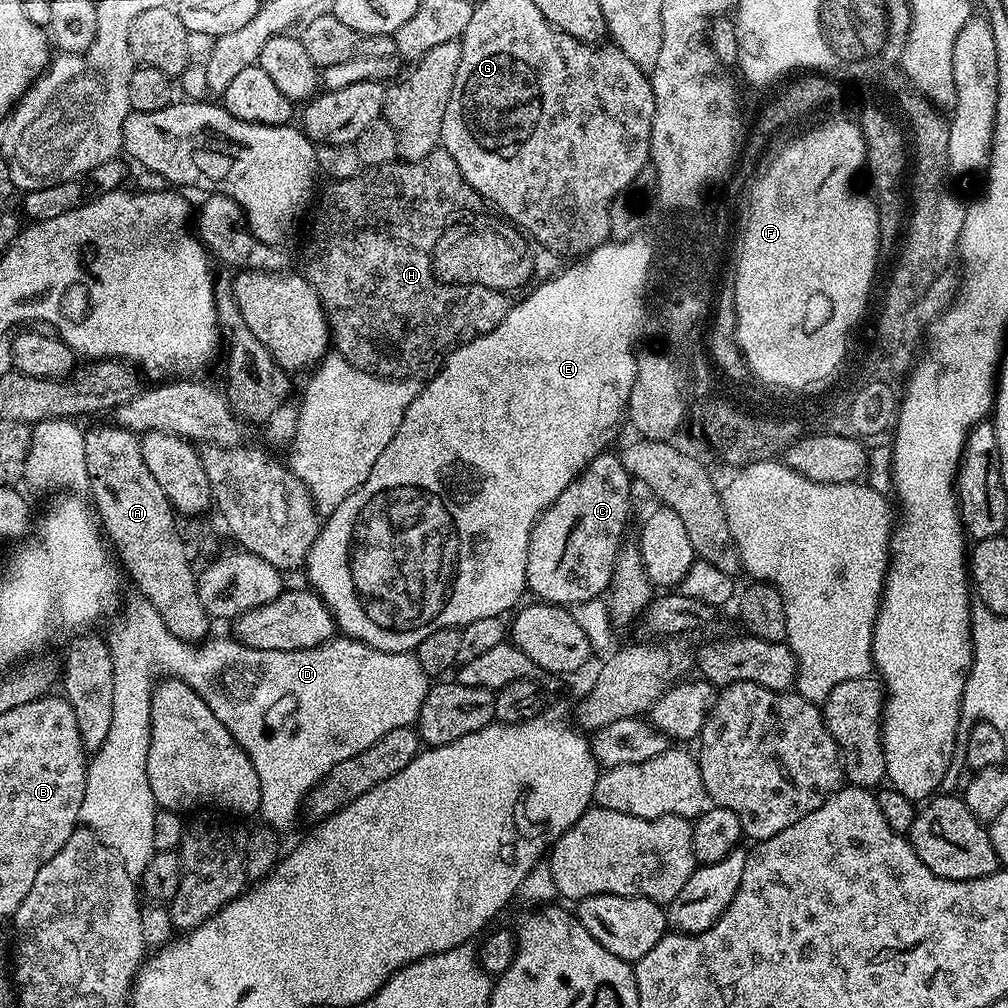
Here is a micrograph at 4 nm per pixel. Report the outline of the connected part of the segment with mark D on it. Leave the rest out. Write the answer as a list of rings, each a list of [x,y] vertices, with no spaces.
[[[135,590],[129,592],[129,596],[124,600],[124,613],[121,614],[120,621],[113,626],[112,636],[107,637],[108,646],[112,653],[112,661],[114,662],[114,710],[110,714],[110,730],[106,734],[106,742],[102,742],[102,746],[91,757],[88,766],[86,790],[84,791],[82,810],[80,811],[80,824],[83,827],[92,829],[99,836],[100,841],[111,852],[116,853],[117,858],[122,862],[122,866],[126,866],[126,874],[130,874],[134,878],[139,878],[142,875],[150,862],[150,858],[156,852],[156,847],[154,846],[154,818],[158,809],[154,794],[150,790],[150,782],[146,778],[146,762],[148,761],[150,738],[152,737],[150,734],[150,706],[152,705],[152,689],[154,687],[152,676],[157,675],[156,677],[185,680],[202,697],[206,702],[206,706],[210,706],[210,710],[214,710],[214,718],[218,718],[218,722],[222,722],[222,726],[226,726],[226,730],[232,732],[232,737],[243,748],[252,748],[252,752],[264,752],[264,748],[256,748],[256,740],[260,740],[260,744],[264,744],[264,740],[272,740],[272,736],[276,736],[276,740],[300,740],[300,736],[308,736],[308,740],[312,740],[312,736],[320,736],[320,740],[324,740],[324,736],[328,736],[328,728],[348,728],[348,736],[356,736],[356,748],[366,750],[366,746],[374,746],[374,742],[378,742],[378,738],[382,738],[382,734],[390,734],[390,730],[395,728],[407,728],[415,725],[416,716],[420,712],[420,707],[430,687],[430,677],[422,670],[418,658],[412,652],[387,652],[347,638],[333,638],[313,648],[290,650],[289,652],[283,652],[282,650],[254,650],[235,638],[229,638],[229,640],[209,638],[199,646],[187,644],[178,638],[174,638],[174,634],[170,634],[170,630],[166,630],[166,622],[162,622],[158,610],[154,610],[154,606],[145,601],[143,594]]]

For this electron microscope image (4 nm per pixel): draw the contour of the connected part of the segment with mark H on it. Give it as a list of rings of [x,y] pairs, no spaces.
[[[441,146],[441,147],[438,147],[438,148],[436,148],[436,149],[434,149],[434,150],[433,150],[433,152],[431,152],[431,153],[430,153],[430,154],[426,154],[426,158],[422,158],[422,159],[421,159],[421,160],[409,160],[409,161],[407,161],[407,162],[393,162],[393,163],[391,163],[391,164],[380,164],[380,165],[378,165],[378,166],[377,166],[377,167],[376,167],[376,168],[364,168],[364,169],[363,169],[363,170],[361,170],[361,171],[360,171],[360,173],[359,173],[359,174],[358,174],[358,175],[356,175],[356,176],[351,176],[351,177],[350,177],[350,178],[349,178],[349,180],[338,180],[338,181],[335,181],[335,182],[332,182],[332,183],[329,183],[329,184],[328,184],[328,185],[327,185],[327,186],[328,186],[328,187],[329,187],[329,188],[328,188],[328,189],[326,189],[326,190],[325,190],[325,192],[324,192],[324,193],[322,193],[322,194],[321,194],[321,196],[320,196],[320,193],[319,193],[319,196],[318,196],[318,204],[319,204],[319,200],[320,200],[320,209],[318,209],[318,210],[317,210],[317,212],[316,212],[316,221],[314,221],[314,222],[313,222],[313,224],[312,224],[312,241],[310,241],[310,242],[309,242],[309,244],[308,244],[308,252],[309,252],[309,256],[308,256],[308,272],[307,272],[307,271],[306,271],[306,279],[307,279],[307,281],[308,281],[308,284],[309,284],[309,285],[310,285],[310,287],[312,287],[312,289],[314,289],[314,290],[315,290],[315,291],[316,291],[316,293],[317,293],[317,294],[318,294],[318,298],[319,298],[319,299],[320,299],[320,305],[322,305],[322,306],[323,306],[323,307],[324,307],[324,315],[325,315],[325,317],[326,317],[326,319],[327,319],[327,322],[328,322],[328,330],[329,330],[329,333],[330,333],[330,340],[331,340],[331,343],[332,343],[332,344],[333,344],[333,345],[334,345],[334,348],[335,348],[335,351],[337,351],[337,352],[339,352],[339,353],[340,353],[340,355],[341,355],[341,356],[345,356],[345,358],[347,358],[347,360],[349,360],[349,362],[350,362],[350,363],[352,363],[352,364],[353,364],[353,365],[354,365],[354,366],[355,366],[355,367],[356,367],[356,368],[357,368],[357,369],[358,369],[358,370],[362,370],[362,371],[363,371],[363,372],[369,372],[369,373],[370,373],[370,374],[371,374],[371,375],[372,375],[372,376],[383,376],[383,377],[385,377],[385,378],[387,378],[387,379],[389,379],[389,380],[407,380],[407,379],[408,379],[408,378],[407,378],[407,377],[406,377],[406,375],[404,375],[404,372],[416,372],[416,374],[415,374],[415,375],[414,375],[414,377],[413,377],[413,378],[412,378],[412,379],[414,379],[414,380],[419,380],[419,381],[421,381],[421,382],[424,382],[424,381],[427,381],[427,380],[428,380],[428,379],[429,379],[429,378],[431,378],[431,377],[433,377],[433,376],[435,376],[435,375],[436,375],[436,373],[437,373],[437,372],[439,372],[439,371],[440,371],[440,369],[441,369],[441,367],[442,367],[442,358],[444,358],[444,357],[447,357],[447,355],[448,355],[448,353],[450,353],[450,352],[453,352],[453,350],[454,350],[454,349],[456,349],[456,348],[461,348],[461,347],[462,347],[462,345],[463,345],[463,344],[465,344],[465,343],[466,343],[466,342],[470,342],[470,341],[471,341],[471,340],[473,340],[473,339],[474,339],[474,338],[478,338],[478,337],[479,337],[479,336],[481,336],[481,335],[482,335],[482,334],[486,334],[486,333],[487,333],[487,332],[489,332],[489,331],[490,331],[490,330],[494,330],[494,326],[498,326],[498,322],[502,322],[502,318],[506,318],[506,314],[510,314],[510,310],[514,310],[514,306],[518,306],[518,305],[519,305],[519,304],[521,304],[521,303],[522,303],[522,302],[523,302],[523,300],[525,300],[525,299],[526,299],[526,298],[527,298],[527,296],[528,296],[528,295],[529,295],[529,294],[531,294],[531,293],[532,293],[532,291],[533,291],[533,290],[534,290],[534,289],[536,289],[536,288],[537,288],[537,287],[538,287],[538,286],[542,286],[542,285],[543,285],[543,284],[544,284],[544,283],[546,283],[546,282],[547,282],[547,280],[550,280],[550,279],[552,279],[552,277],[553,277],[553,276],[555,276],[555,275],[557,275],[557,273],[559,273],[559,272],[560,272],[560,271],[561,271],[561,268],[562,268],[562,260],[561,260],[561,257],[560,257],[560,256],[559,256],[559,255],[557,255],[557,253],[554,253],[554,252],[551,252],[551,250],[549,250],[549,248],[544,248],[544,247],[542,247],[542,246],[541,246],[541,245],[540,245],[540,244],[539,244],[539,242],[537,242],[537,241],[536,241],[536,240],[533,240],[533,239],[531,239],[531,238],[529,238],[529,237],[528,237],[528,236],[527,236],[527,235],[525,235],[525,233],[524,233],[524,232],[523,232],[523,231],[521,231],[521,229],[519,229],[519,228],[517,228],[517,227],[516,227],[516,225],[515,225],[515,224],[513,224],[513,223],[511,223],[511,222],[509,222],[509,221],[508,221],[508,220],[507,220],[507,219],[504,219],[504,218],[501,218],[501,217],[500,217],[500,216],[499,216],[499,215],[496,215],[496,214],[491,214],[491,215],[492,215],[492,216],[487,216],[487,214],[486,214],[486,213],[484,213],[484,212],[480,212],[480,204],[481,204],[481,205],[482,205],[482,197],[481,197],[481,196],[480,196],[480,195],[479,195],[479,194],[478,194],[478,193],[476,193],[476,191],[475,191],[475,190],[474,190],[474,189],[472,189],[472,187],[470,187],[470,185],[469,185],[469,184],[468,184],[468,183],[467,183],[467,182],[466,182],[466,178],[465,178],[465,177],[464,177],[464,176],[463,176],[463,175],[462,175],[462,173],[461,173],[461,172],[460,172],[460,171],[459,171],[459,170],[458,170],[458,162],[454,162],[454,158],[450,158],[450,154],[449,154],[449,153],[448,153],[448,151],[447,151],[447,150],[445,150],[445,149],[444,149],[444,148],[443,148],[443,146]]]

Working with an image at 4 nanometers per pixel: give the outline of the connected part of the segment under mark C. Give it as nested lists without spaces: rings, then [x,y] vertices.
[[[605,450],[584,467],[558,494],[558,498],[549,508],[544,509],[536,520],[530,534],[530,546],[526,558],[527,591],[533,592],[533,597],[549,604],[571,606],[587,600],[603,597],[612,583],[614,566],[625,539],[624,531],[628,528],[628,515],[632,512],[634,497],[632,495],[633,479],[622,466],[619,455],[615,451]]]

